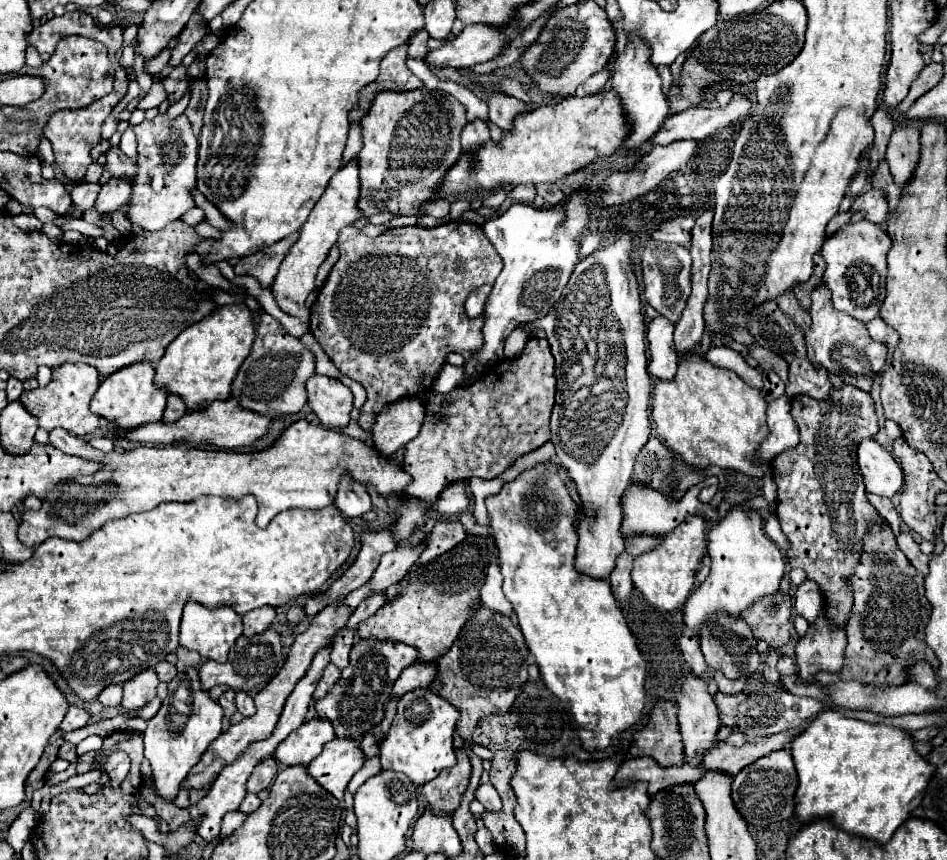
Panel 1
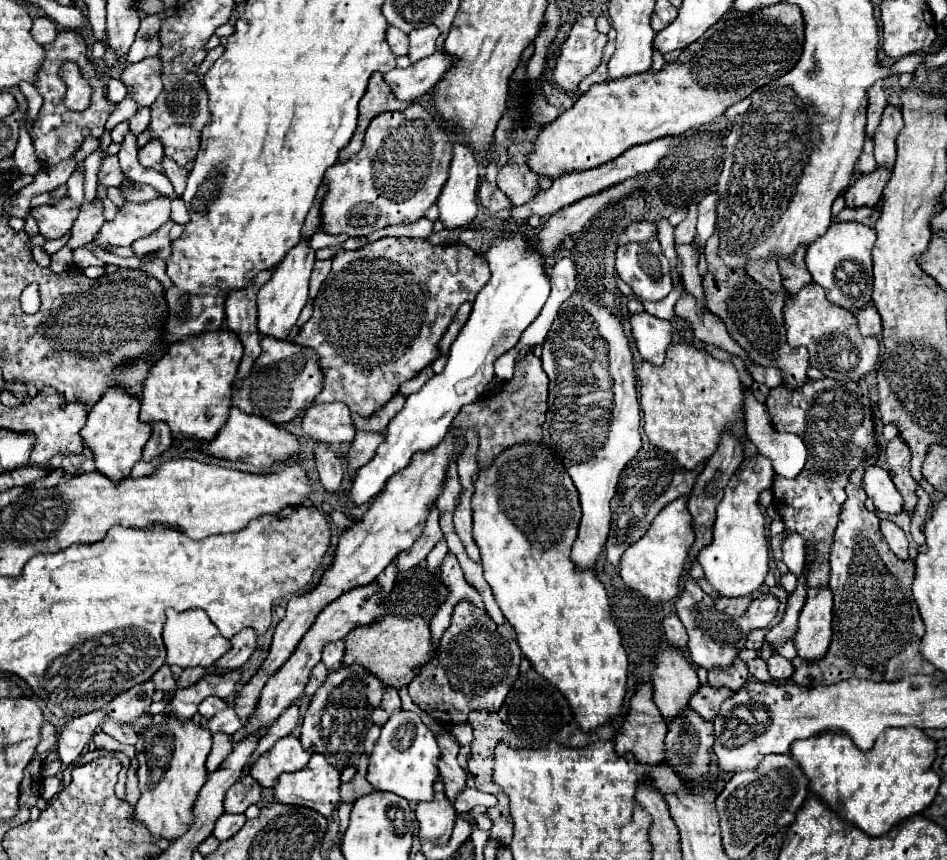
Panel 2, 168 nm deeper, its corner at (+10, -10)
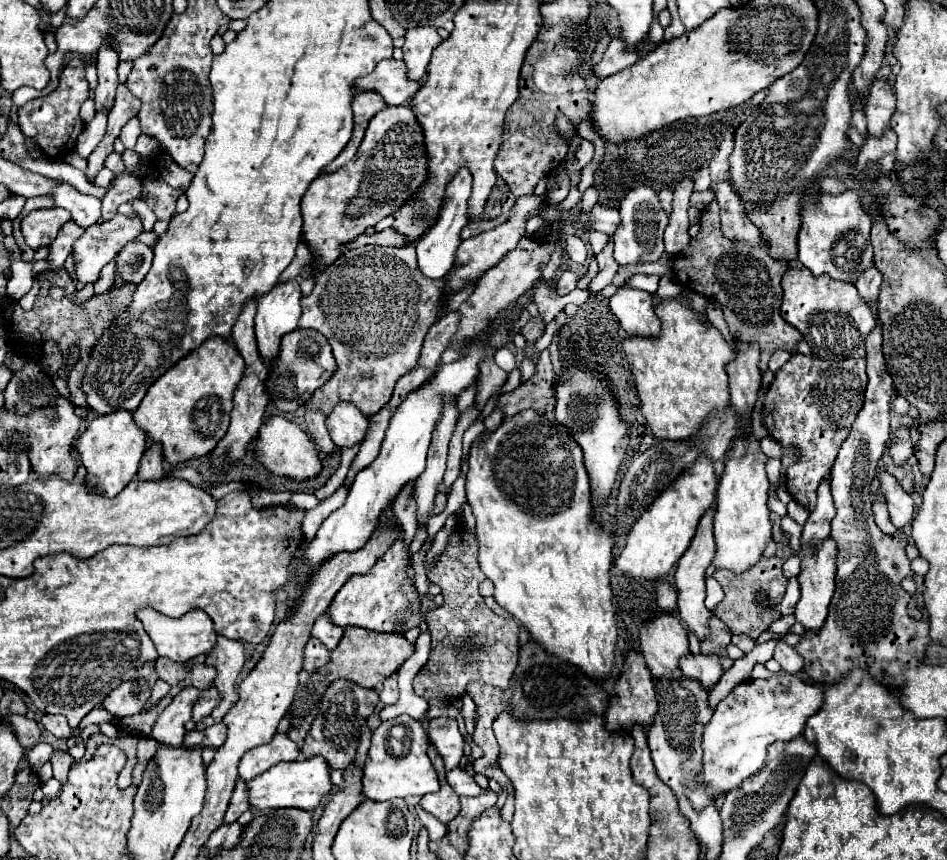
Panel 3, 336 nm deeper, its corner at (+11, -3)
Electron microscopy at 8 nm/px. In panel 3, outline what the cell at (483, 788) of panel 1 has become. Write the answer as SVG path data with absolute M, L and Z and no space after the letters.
M457 766L457 768L449 770L447 772L447 782L459 796L477 796L477 794L481 794L479 784L473 780L473 776L463 766Z

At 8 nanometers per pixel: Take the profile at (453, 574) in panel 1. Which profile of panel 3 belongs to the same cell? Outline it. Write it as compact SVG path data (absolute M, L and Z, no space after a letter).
M347 626L339 646L331 654L331 662L319 668L315 674L311 674L305 684L325 684L329 688L331 682L343 678L365 688L375 688L385 678L393 676L413 652L415 652L415 646L409 644L403 634L379 634L379 632L369 632L357 626Z

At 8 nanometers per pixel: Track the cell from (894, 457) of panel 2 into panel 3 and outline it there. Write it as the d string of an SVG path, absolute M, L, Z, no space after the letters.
M897 426L897 430L891 434L891 440L889 440L889 452L895 460L897 466L903 466L907 462L907 458L911 456L913 452L913 442L911 442L911 436L909 436L909 428L907 426Z

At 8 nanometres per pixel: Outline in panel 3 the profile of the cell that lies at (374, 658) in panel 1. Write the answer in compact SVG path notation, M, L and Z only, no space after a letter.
M337 680L333 682L327 692L323 694L319 714L311 726L309 736L305 738L305 744L301 748L303 758L323 756L329 768L333 770L345 770L349 762L355 758L355 750L359 744L361 728L365 726L367 718L373 714L375 706L379 702L379 694L375 690L361 688L349 680Z

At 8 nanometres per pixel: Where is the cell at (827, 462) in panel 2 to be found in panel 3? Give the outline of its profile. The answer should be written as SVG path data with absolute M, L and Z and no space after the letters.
M793 354L777 374L765 394L763 424L773 440L783 448L797 448L799 460L787 470L787 492L807 510L815 508L817 486L831 472L833 460L865 398L865 358L823 360L815 354Z

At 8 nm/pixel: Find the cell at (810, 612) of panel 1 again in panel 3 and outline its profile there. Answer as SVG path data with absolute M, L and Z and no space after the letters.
M791 500L791 502L787 504L787 508L789 508L789 516L791 516L797 524L805 524L805 520L807 520L809 512L805 512L803 508L799 508L799 504L797 504L795 500Z

